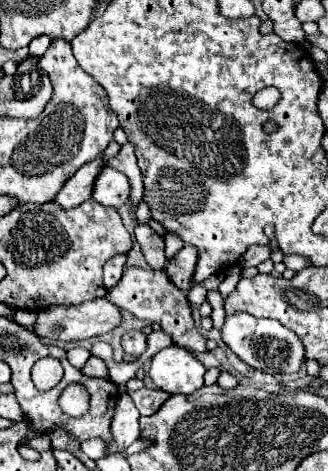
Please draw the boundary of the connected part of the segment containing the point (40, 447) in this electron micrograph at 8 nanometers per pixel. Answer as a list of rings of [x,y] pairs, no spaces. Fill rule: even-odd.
[[[43,434],[43,436],[37,436],[37,438],[27,438],[25,440],[25,446],[33,448],[37,452],[43,452],[43,450],[49,450],[51,448],[51,440],[49,440],[47,434]]]

